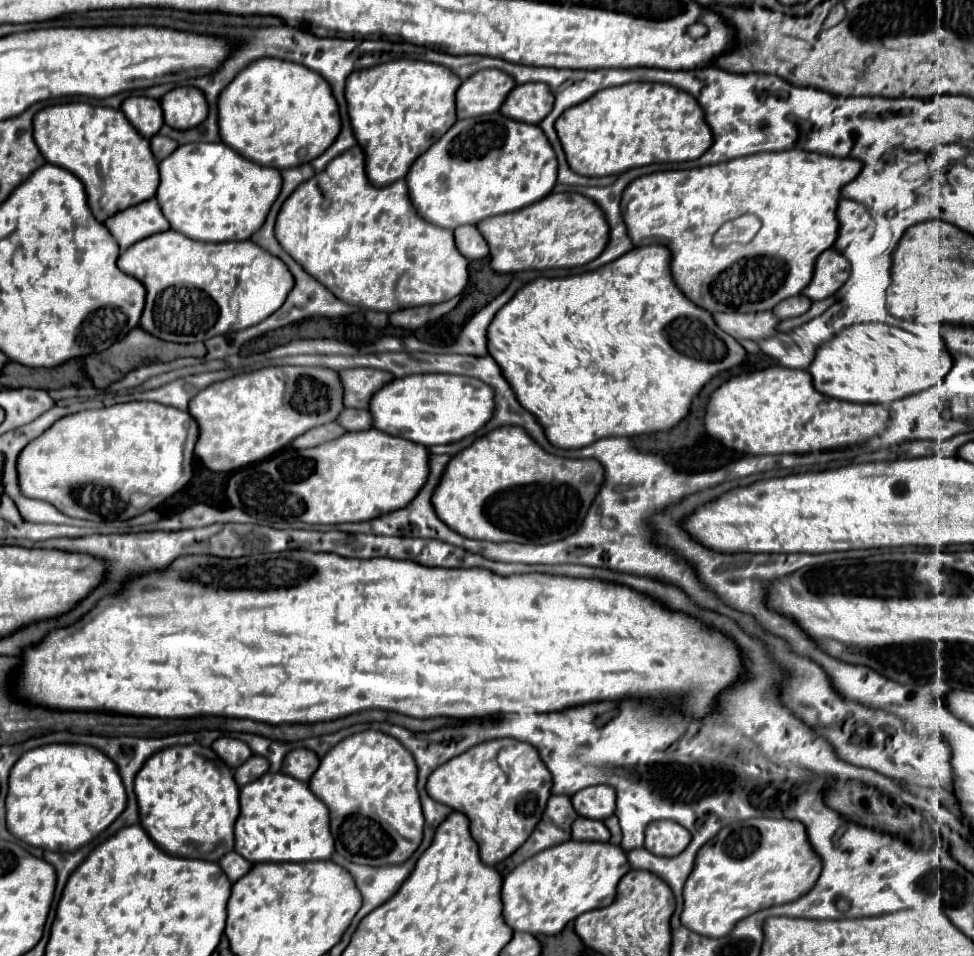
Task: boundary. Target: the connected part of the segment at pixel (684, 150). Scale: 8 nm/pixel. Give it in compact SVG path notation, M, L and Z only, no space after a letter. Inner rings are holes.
M626 83L600 91L560 115L556 133L570 169L588 177L616 175L650 163L692 161L706 153L714 141L698 101L664 83Z

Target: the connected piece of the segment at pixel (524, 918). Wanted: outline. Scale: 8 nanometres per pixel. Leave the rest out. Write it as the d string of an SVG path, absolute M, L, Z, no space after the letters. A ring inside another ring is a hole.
M566 841L520 863L502 887L504 919L514 931L532 935L558 935L578 915L608 907L616 897L618 881L630 871L620 845L600 841Z

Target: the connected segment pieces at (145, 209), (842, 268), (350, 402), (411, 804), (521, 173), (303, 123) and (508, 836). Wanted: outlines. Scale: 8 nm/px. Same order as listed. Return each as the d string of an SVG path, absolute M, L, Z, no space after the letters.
M148 199L110 217L106 221L106 227L118 241L120 251L126 251L136 241L170 229L170 223L162 215L156 199Z
M826 249L816 261L814 277L810 285L802 291L812 301L820 301L824 297L834 295L850 275L850 261L836 249Z
M346 369L340 371L342 383L346 383L346 407L368 409L374 391L394 379L392 373L380 369Z
M366 729L332 747L310 779L310 789L330 809L330 829L336 851L360 865L404 863L422 843L424 815L416 789L414 757L398 739Z
M490 113L456 121L438 143L416 159L406 181L418 215L438 227L456 229L544 199L556 183L556 169L554 149L538 125Z
M258 59L242 69L220 93L218 125L222 141L246 159L274 169L310 163L340 133L338 103L316 71L280 59Z
M492 739L438 767L430 775L426 789L434 801L462 811L470 819L470 833L480 847L480 859L486 865L496 865L510 857L530 837L530 833L542 819L546 801L552 795L552 775L550 771L546 771L546 765L530 743L522 743L518 739Z

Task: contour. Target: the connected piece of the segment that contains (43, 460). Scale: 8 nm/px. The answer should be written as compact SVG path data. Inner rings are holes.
M130 401L102 407L98 411L80 411L54 423L54 427L46 431L46 435L40 435L38 439L34 439L34 443L26 445L26 451L22 451L22 455L18 457L20 487L26 497L48 501L58 511L70 517L90 521L132 519L160 505L192 479L194 445L198 441L198 435L198 423L190 417L188 411L162 407L158 403ZM132 495L140 495L138 505L130 501Z

